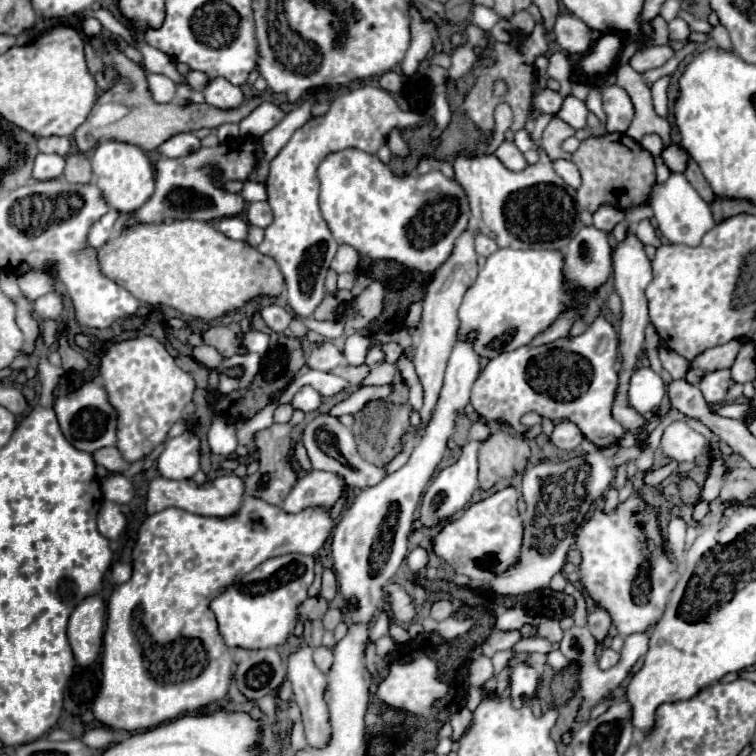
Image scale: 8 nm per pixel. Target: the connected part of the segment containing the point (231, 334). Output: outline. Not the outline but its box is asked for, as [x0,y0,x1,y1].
[200,326,242,358]

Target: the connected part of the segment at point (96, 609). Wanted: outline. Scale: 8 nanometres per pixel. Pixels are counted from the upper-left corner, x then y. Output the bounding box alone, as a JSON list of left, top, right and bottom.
[68,596,104,668]

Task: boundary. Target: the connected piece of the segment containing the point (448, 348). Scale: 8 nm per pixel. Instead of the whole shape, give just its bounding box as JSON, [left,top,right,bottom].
[414,228,478,424]

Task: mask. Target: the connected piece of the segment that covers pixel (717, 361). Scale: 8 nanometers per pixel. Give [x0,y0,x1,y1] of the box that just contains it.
[686,340,740,384]

